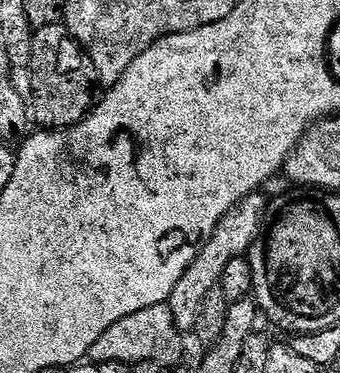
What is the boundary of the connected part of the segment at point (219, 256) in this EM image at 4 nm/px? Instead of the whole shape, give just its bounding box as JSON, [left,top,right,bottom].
[168,193,268,333]

